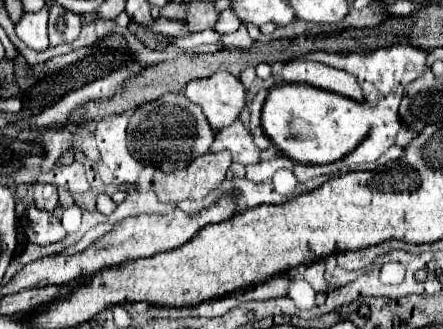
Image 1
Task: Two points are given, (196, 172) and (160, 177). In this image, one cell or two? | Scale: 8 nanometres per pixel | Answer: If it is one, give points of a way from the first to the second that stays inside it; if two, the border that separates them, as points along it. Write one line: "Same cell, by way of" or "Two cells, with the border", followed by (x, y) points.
Same cell, by way of (169, 185)

